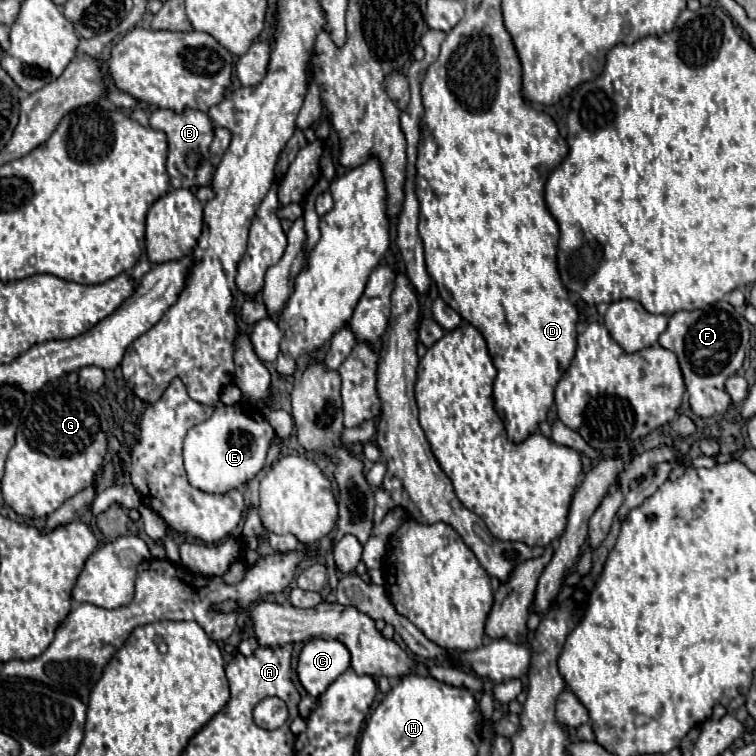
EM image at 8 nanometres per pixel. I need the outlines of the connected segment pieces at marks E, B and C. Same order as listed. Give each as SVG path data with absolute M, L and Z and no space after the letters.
M245 403L231 407L217 405L213 415L193 427L183 443L183 459L187 481L205 493L225 493L229 489L241 489L249 483L265 465L267 449L275 439L273 427L263 419L257 409L245 409Z
M155 109L151 113L151 129L163 131L169 141L169 155L167 155L167 171L171 177L173 187L203 187L209 185L213 179L213 163L209 155L209 145L213 141L213 123L207 113L191 111L175 113L169 109Z
M311 639L299 655L297 675L307 693L319 697L345 669L349 669L349 651L341 641Z

